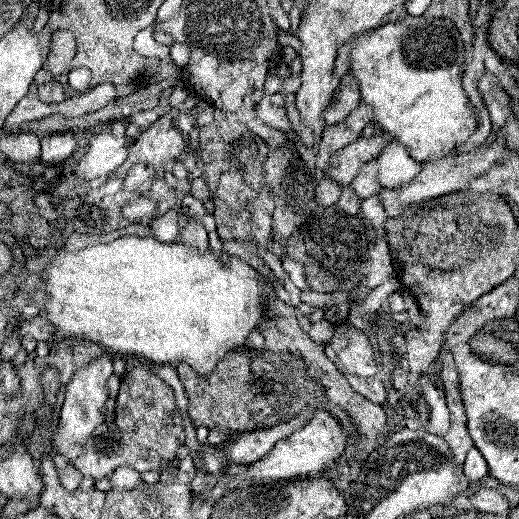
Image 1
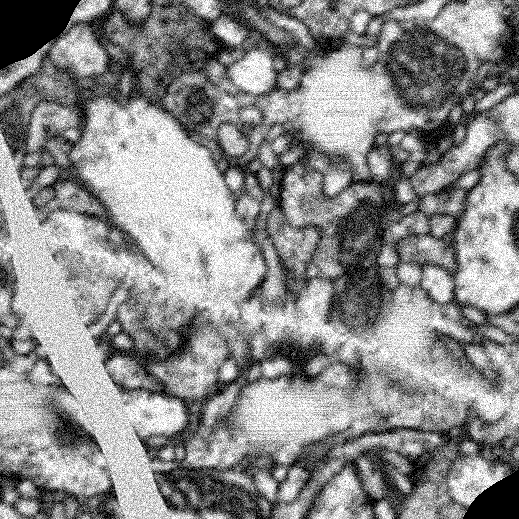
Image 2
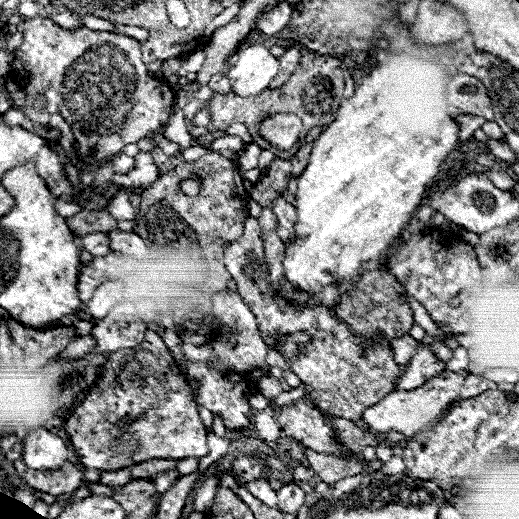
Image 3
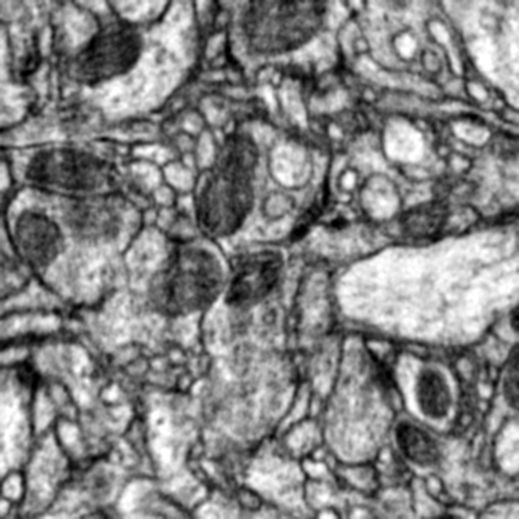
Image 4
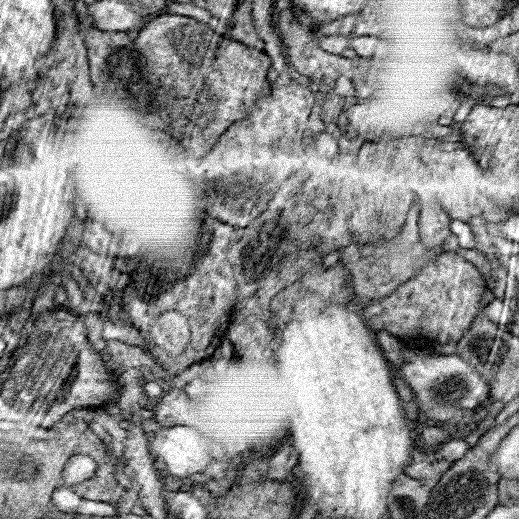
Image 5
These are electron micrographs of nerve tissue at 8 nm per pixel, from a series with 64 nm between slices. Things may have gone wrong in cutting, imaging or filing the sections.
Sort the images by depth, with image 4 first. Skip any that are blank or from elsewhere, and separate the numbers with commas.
4, 5, 3, 2, 1

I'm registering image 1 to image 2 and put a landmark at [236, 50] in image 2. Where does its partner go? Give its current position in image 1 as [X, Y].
[77, 152]

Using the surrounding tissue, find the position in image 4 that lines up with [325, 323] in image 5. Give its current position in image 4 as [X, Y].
[344, 303]

